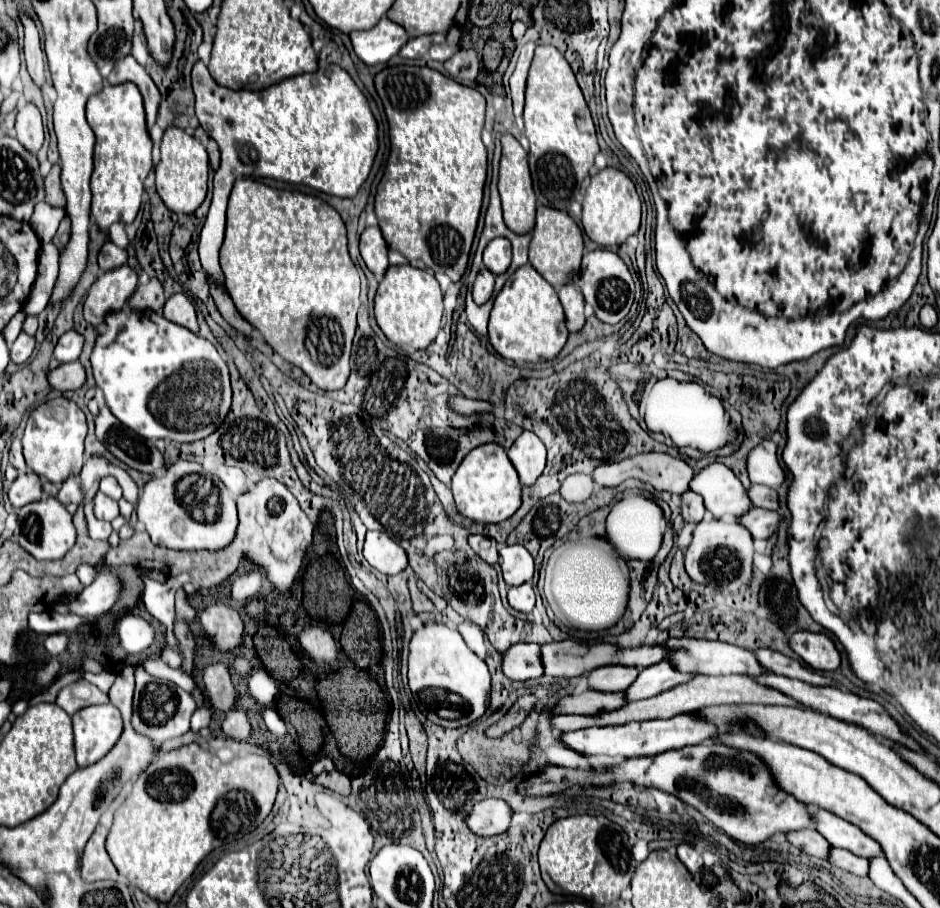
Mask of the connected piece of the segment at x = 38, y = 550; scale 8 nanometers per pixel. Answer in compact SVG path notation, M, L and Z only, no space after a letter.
M45 498L17 508L19 530L15 532L17 542L25 552L29 552L37 560L59 560L65 552L75 544L75 526L71 522L71 514L57 498Z

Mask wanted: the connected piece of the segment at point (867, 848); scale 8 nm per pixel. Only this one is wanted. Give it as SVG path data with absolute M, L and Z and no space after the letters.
M817 810L815 812L815 828L817 832L825 834L825 838L831 842L835 848L845 848L853 852L855 856L863 858L877 858L883 856L881 844L869 838L861 828L855 824L849 824L847 820L827 812L827 810Z

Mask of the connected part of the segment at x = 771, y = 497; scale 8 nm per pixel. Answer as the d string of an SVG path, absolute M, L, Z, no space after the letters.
M753 484L749 488L749 496L751 496L753 504L759 506L759 508L779 510L779 494L777 494L777 490L773 490L769 486L757 486L757 484Z

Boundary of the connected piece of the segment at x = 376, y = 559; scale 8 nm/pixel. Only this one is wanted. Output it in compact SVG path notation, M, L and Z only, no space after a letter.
M369 530L363 544L365 560L383 574L399 574L407 568L407 554L405 550L391 540L385 532Z

